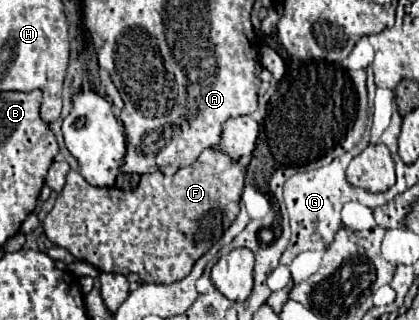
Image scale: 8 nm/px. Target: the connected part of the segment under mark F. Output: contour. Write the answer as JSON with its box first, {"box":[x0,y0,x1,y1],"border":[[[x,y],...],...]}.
{"box":[44,148,242,284],"border":[[[214,148],[204,150],[194,164],[172,176],[144,174],[132,192],[92,186],[80,172],[70,170],[62,194],[44,220],[44,234],[52,244],[70,250],[76,260],[84,260],[100,272],[124,276],[136,272],[142,282],[172,284],[186,278],[196,260],[232,224],[242,186],[240,164]]]}

